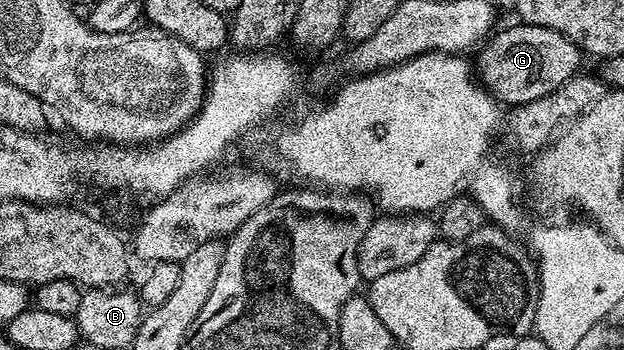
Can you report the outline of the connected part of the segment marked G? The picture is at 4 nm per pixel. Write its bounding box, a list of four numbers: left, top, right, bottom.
[474,22,581,108]

